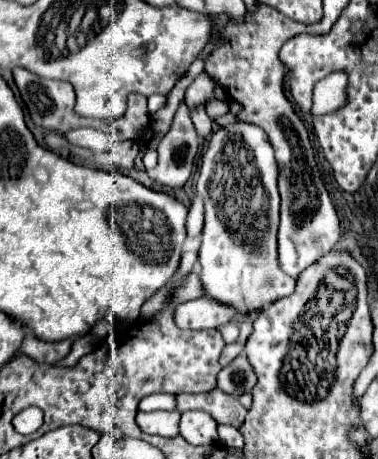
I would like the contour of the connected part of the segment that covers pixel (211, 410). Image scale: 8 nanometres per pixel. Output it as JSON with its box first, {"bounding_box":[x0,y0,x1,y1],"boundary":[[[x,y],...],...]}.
{"bounding_box":[177,389,247,427],"boundary":[[[219,389],[207,391],[207,393],[197,393],[197,395],[177,395],[177,409],[179,411],[189,411],[189,409],[199,409],[209,413],[217,423],[241,427],[243,419],[247,415],[247,409],[239,403],[237,397],[227,395]]]}

